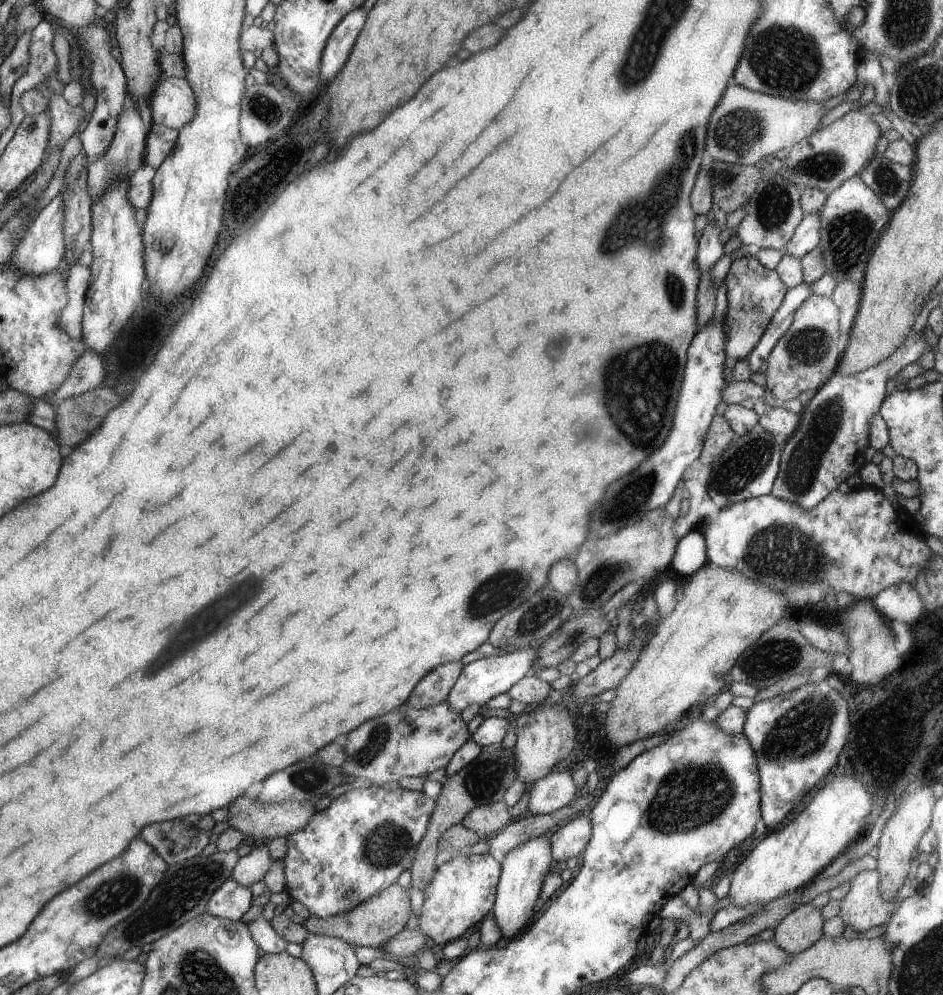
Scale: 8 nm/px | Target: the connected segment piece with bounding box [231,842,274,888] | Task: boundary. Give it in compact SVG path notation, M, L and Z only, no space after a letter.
M260 842L260 846L254 847L250 854L240 859L237 866L233 868L231 878L249 888L252 884L263 880L272 862L274 861L268 854L267 847Z

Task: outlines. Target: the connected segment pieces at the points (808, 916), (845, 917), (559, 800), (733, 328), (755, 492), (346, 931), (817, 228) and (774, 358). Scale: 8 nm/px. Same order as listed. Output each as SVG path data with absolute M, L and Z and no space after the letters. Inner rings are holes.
M812 903L798 905L772 931L772 938L787 953L804 952L824 938L825 918Z
M862 870L852 880L850 891L840 900L841 909L839 917L846 926L853 926L856 931L870 930L873 926L886 924L887 920L898 910L904 899L898 898L896 901L886 901L880 892L880 873L876 870Z
M570 768L553 772L532 785L528 810L533 815L560 811L576 798L576 794L578 794L578 786L572 780Z
M754 255L735 258L724 283L728 292L728 304L724 317L728 337L725 351L734 362L744 360L752 354L790 288L781 280L775 269L766 268Z
M759 424L744 436L737 437L722 453L722 456L711 464L711 475L708 481L708 494L719 509L728 508L749 498L770 495L781 470L780 450L772 434Z
M393 884L392 887L380 891L380 894L354 907L352 911L345 912L342 915L336 915L332 918L323 919L318 916L310 915L305 920L304 926L309 933L340 937L353 947L370 946L372 948L381 948L389 942L393 936L400 931L404 931L404 926L410 918L410 894L409 889L404 890L399 884Z
M819 212L806 213L784 249L787 252L786 255L802 258L813 248L818 247L821 228L821 214Z
M810 295L795 312L790 328L769 354L764 369L764 388L772 392L779 404L798 397L806 390L817 391L836 372L843 355L842 348L840 308L831 296Z

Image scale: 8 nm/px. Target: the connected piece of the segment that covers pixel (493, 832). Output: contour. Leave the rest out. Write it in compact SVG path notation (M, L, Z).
M502 800L475 808L462 819L461 823L482 839L487 840L496 836L511 821L508 807Z

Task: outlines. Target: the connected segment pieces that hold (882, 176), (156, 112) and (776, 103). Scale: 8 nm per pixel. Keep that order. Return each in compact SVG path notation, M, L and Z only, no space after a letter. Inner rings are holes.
M883 155L875 156L859 176L885 203L895 211L909 194L913 178L912 166L901 165Z
M164 73L161 74L161 79L154 88L153 95L148 102L153 116L152 124L166 125L171 129L184 128L197 114L197 97L193 91L192 85L184 79L178 77L169 77Z
M742 85L726 87L718 103L718 112L710 118L710 132L706 139L706 152L712 162L731 165L755 165L756 162L782 150L790 149L800 140L813 134L816 125L828 113L822 103L791 101L756 92Z

